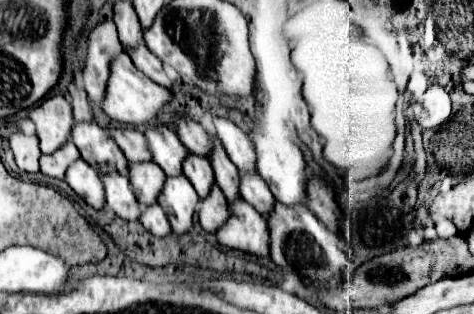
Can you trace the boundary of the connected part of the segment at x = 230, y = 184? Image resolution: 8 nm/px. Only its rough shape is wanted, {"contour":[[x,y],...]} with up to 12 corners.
{"contour":[[215,136],[211,166],[229,204],[239,194],[239,170]]}

